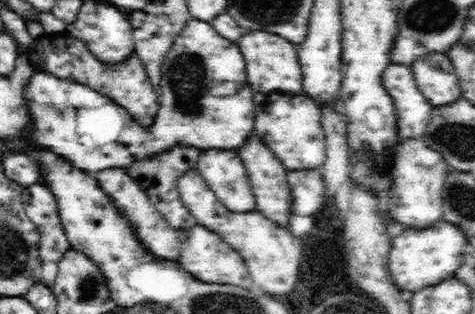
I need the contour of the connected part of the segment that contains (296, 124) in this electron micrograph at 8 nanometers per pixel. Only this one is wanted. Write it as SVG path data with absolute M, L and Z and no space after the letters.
M270 94L266 104L256 110L256 126L252 134L258 134L268 144L268 148L286 170L317 170L325 163L326 155L321 110L322 108L304 94Z

